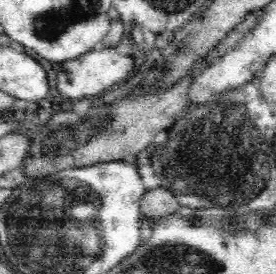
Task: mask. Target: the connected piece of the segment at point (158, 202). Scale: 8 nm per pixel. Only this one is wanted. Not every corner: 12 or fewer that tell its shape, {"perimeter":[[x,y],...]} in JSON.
{"perimeter":[[161,186],[145,191],[142,215],[157,226],[177,214],[177,196]]}

